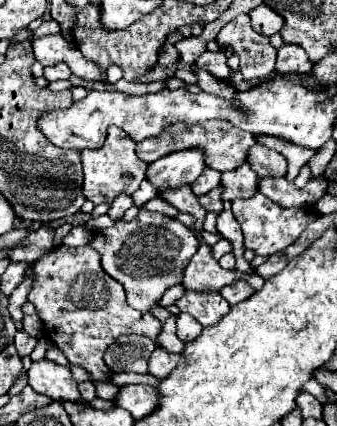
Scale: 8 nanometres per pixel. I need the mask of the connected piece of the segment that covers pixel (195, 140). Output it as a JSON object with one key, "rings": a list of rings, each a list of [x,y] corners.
{"rings":[[[207,120],[205,124],[173,124],[173,128],[167,128],[165,132],[161,132],[161,136],[153,136],[149,140],[143,140],[141,144],[137,144],[135,152],[143,162],[153,162],[161,156],[167,156],[171,152],[179,152],[179,150],[189,150],[189,148],[197,148],[203,152],[205,156],[205,166],[217,170],[217,172],[225,172],[225,170],[235,170],[241,166],[241,162],[245,162],[247,158],[247,150],[255,144],[253,134],[243,132],[239,128],[235,128],[229,122],[221,122],[221,120]]]}

